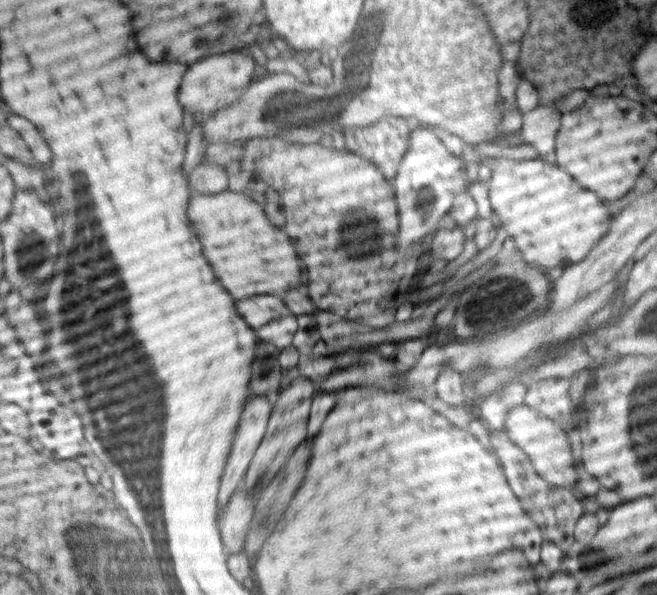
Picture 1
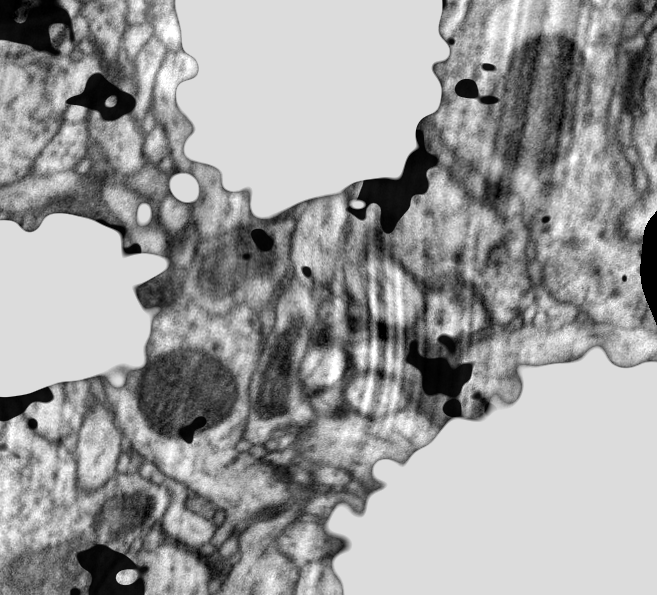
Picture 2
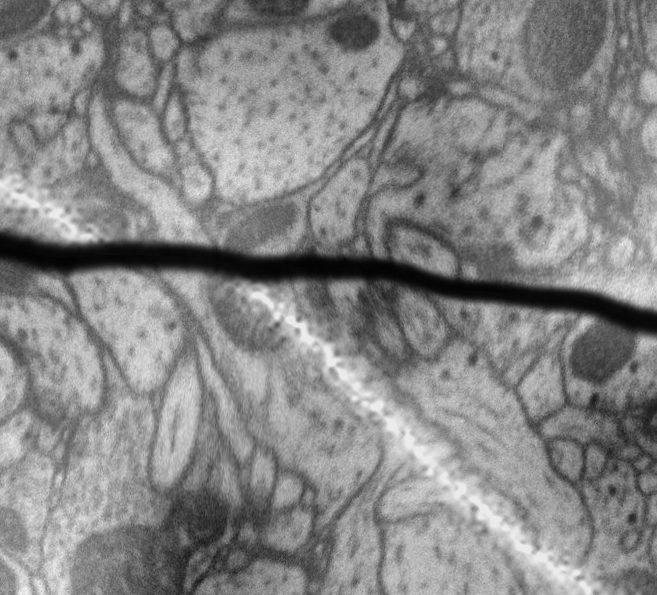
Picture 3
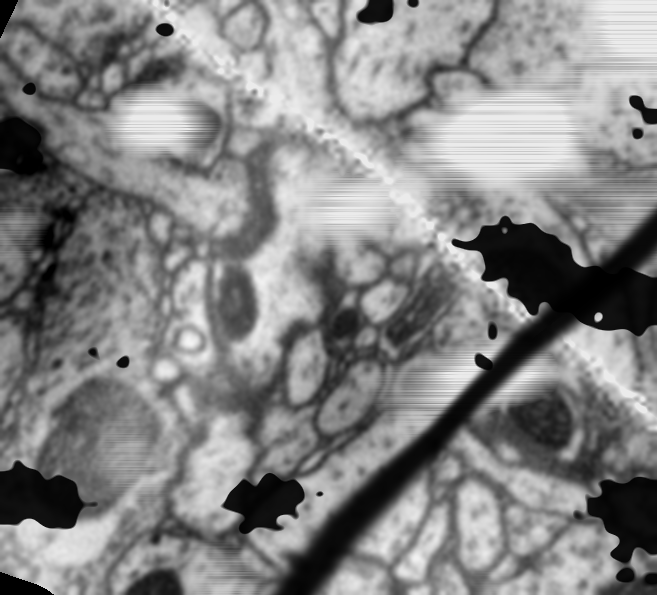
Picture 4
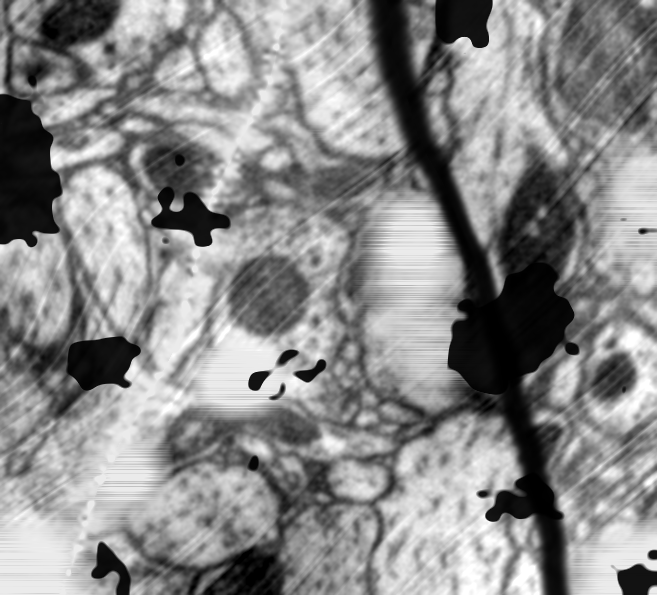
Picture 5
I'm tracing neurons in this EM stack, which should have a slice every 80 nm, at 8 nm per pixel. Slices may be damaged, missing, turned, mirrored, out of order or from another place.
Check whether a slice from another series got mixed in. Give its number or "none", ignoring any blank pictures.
none

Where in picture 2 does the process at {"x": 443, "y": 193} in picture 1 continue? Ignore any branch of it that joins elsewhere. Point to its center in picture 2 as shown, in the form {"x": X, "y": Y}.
{"x": 99, "y": 440}

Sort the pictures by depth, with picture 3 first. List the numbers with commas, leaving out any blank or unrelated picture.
3, 2, 4, 5, 1

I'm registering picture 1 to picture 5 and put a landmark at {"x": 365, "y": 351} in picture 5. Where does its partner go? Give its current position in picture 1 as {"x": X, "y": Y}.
{"x": 262, "y": 228}

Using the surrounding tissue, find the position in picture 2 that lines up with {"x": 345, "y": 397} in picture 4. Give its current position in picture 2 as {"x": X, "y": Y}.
{"x": 324, "y": 227}

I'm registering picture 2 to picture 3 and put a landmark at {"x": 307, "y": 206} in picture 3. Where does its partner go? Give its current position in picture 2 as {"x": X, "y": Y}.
{"x": 288, "y": 243}

